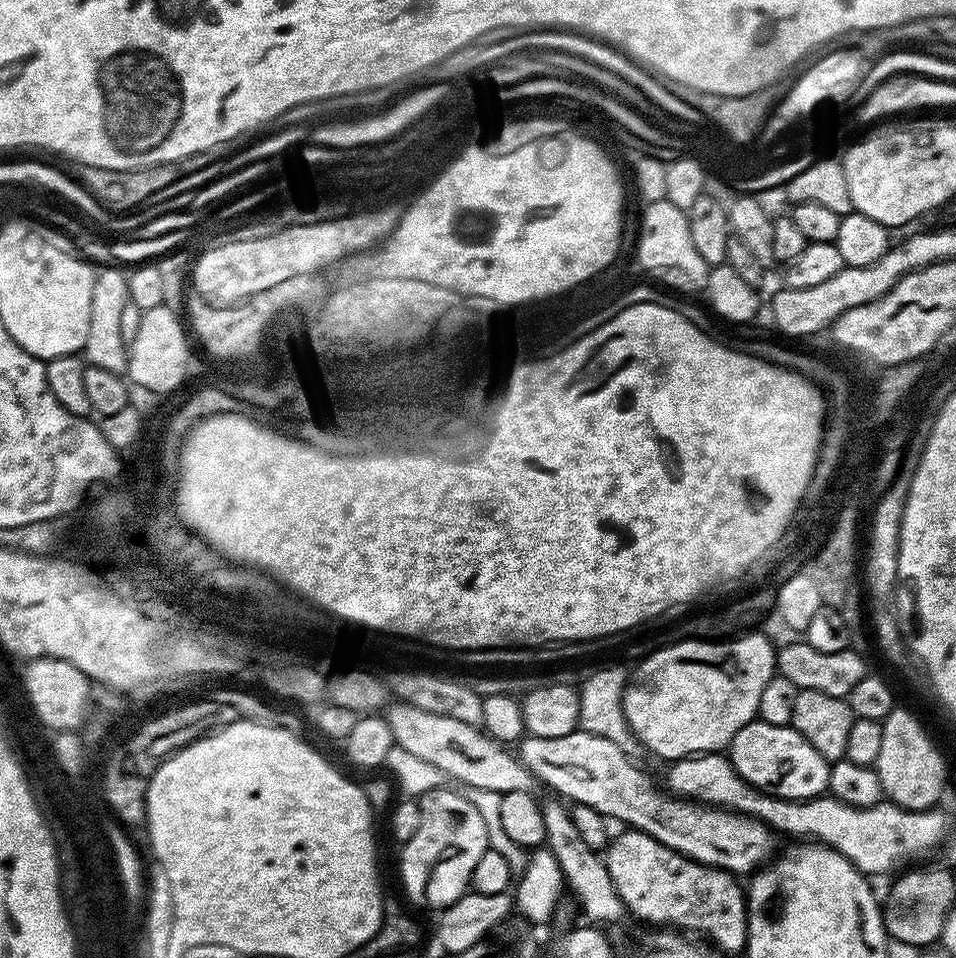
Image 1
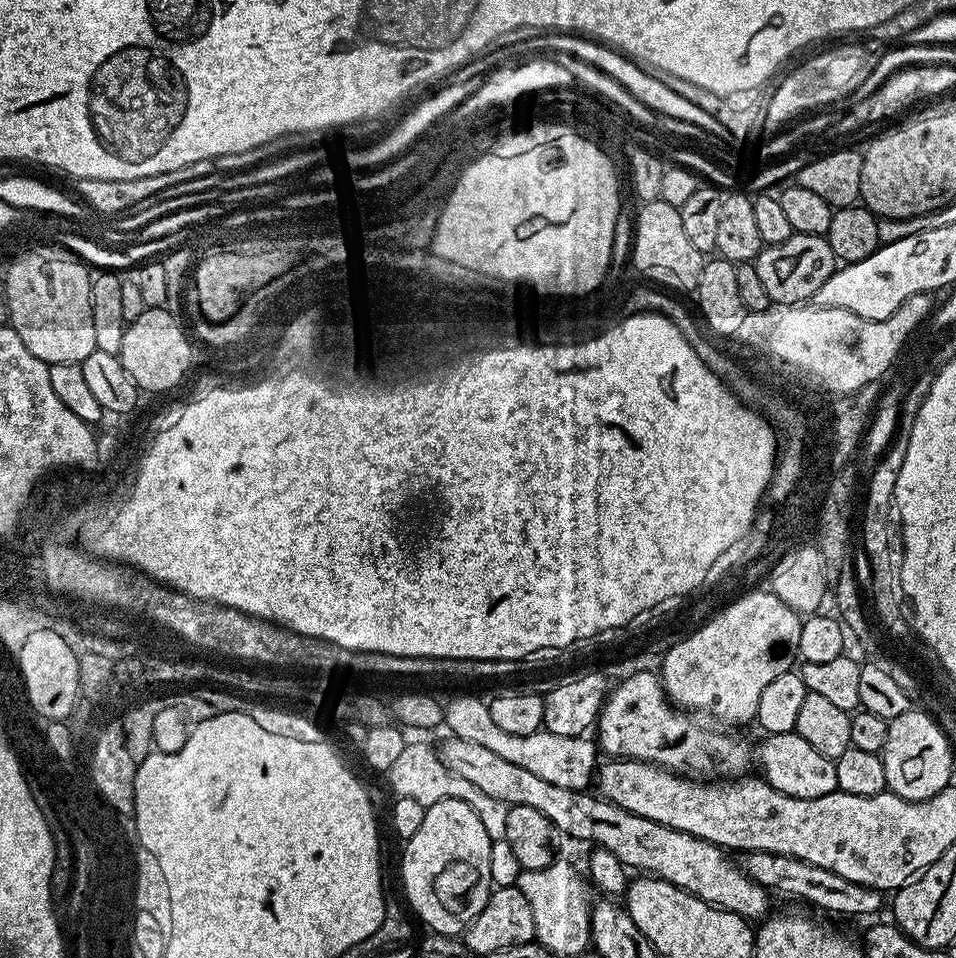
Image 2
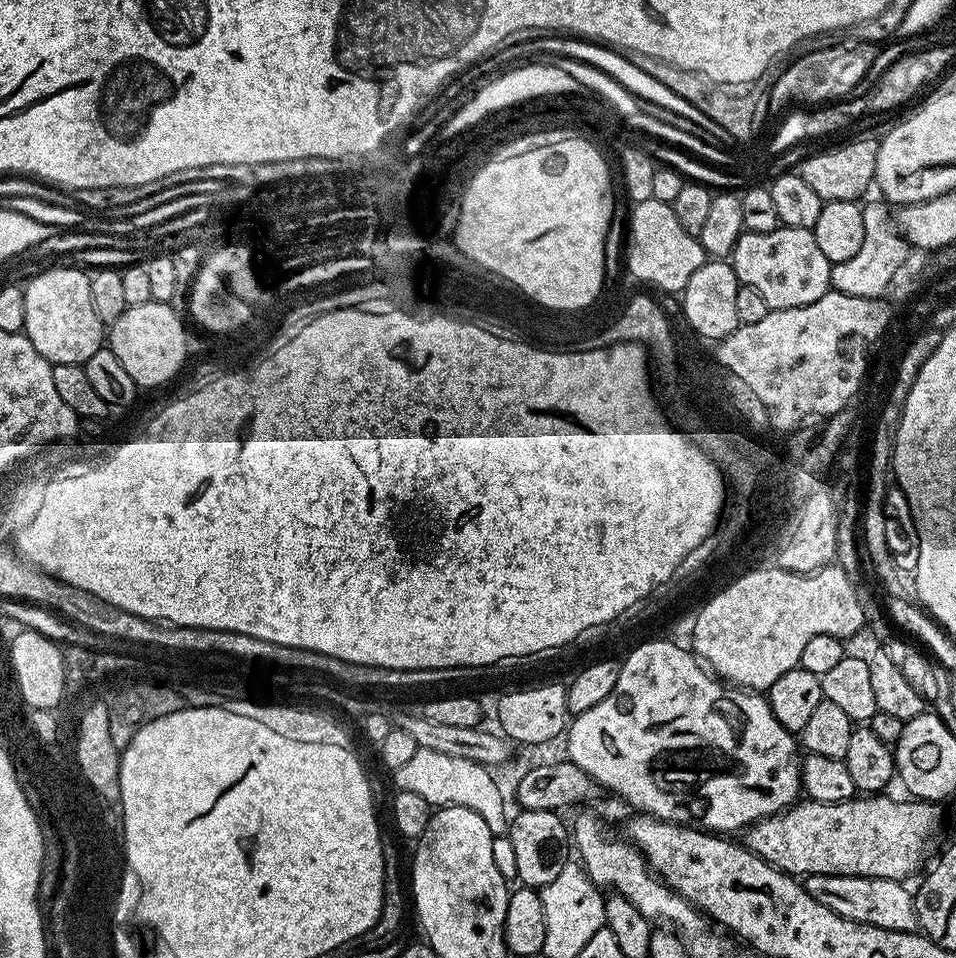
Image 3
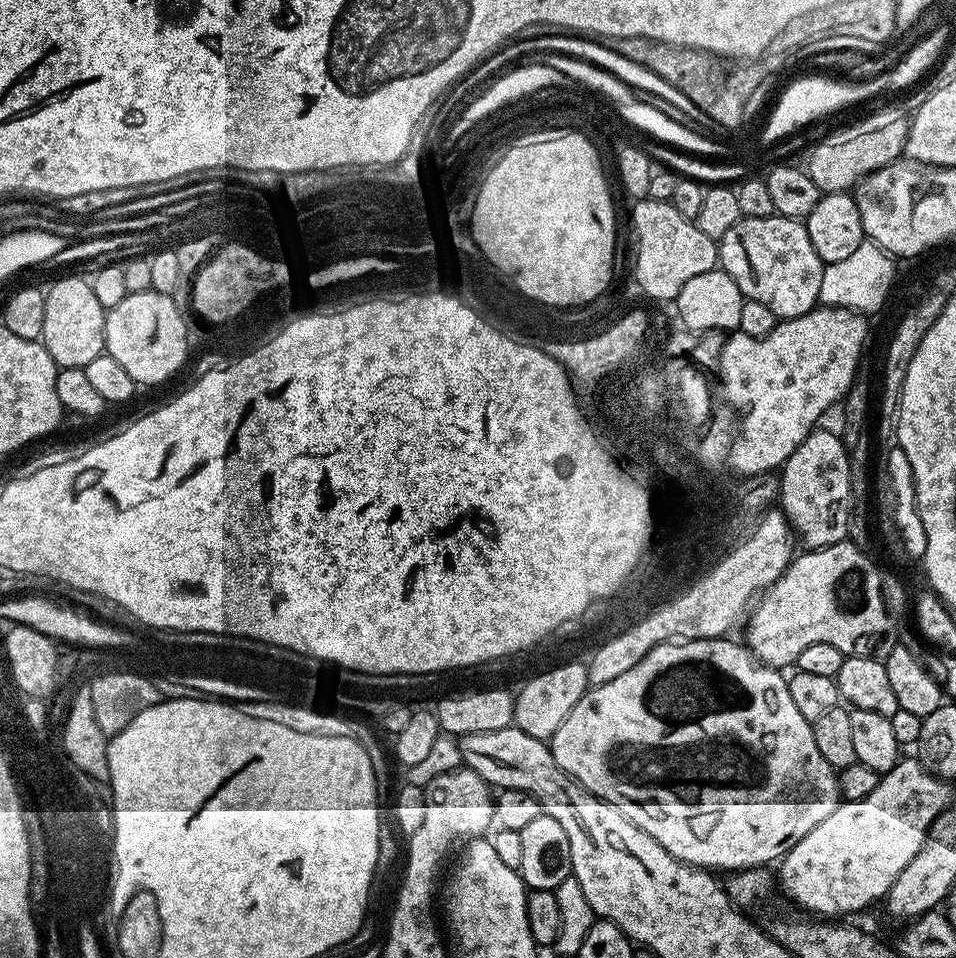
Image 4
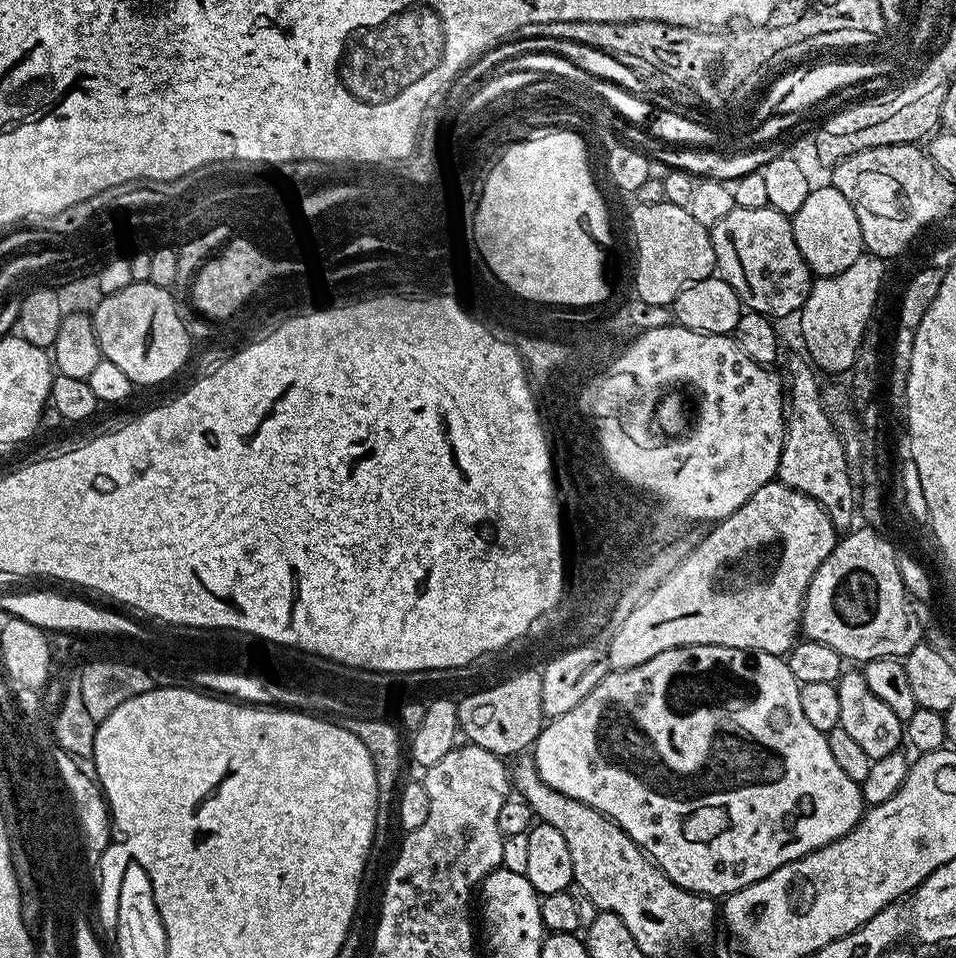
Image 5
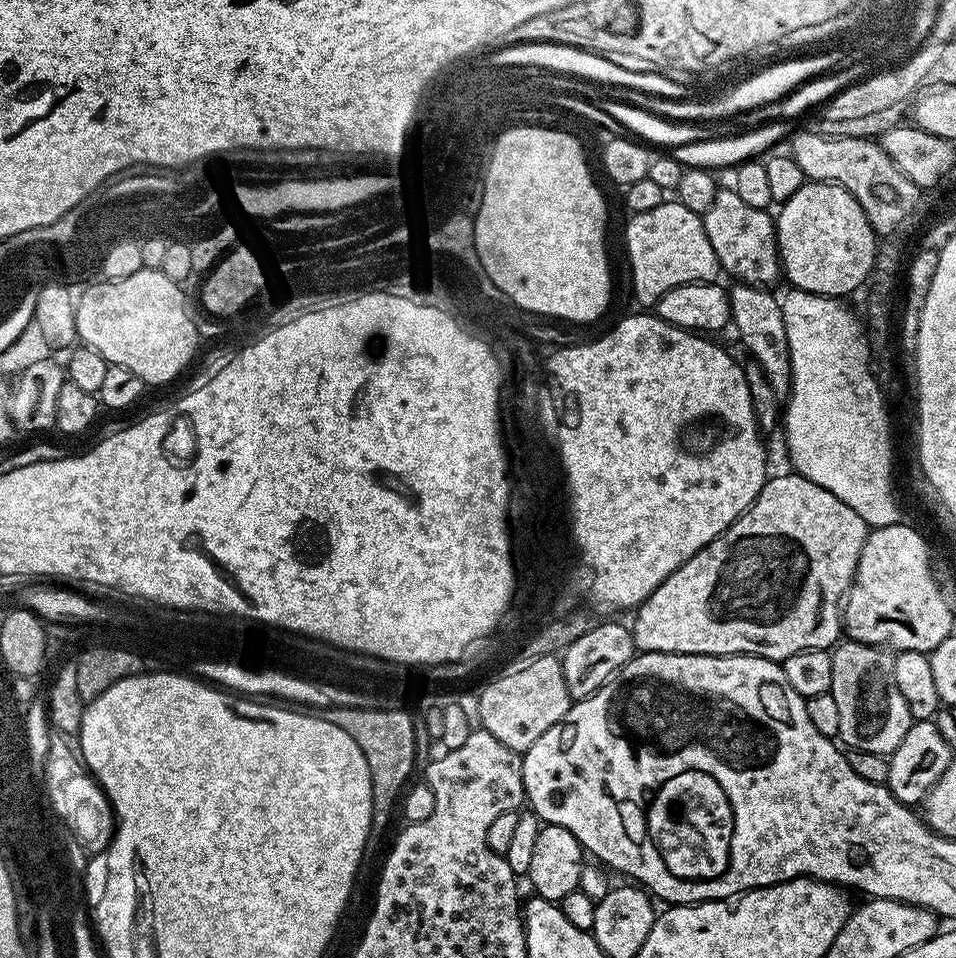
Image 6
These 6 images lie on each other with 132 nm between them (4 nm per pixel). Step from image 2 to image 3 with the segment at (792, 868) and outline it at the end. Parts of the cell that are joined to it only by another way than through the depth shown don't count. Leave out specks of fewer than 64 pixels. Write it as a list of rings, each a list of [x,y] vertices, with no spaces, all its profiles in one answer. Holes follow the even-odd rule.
[[[805,876],[802,883],[815,900],[822,902],[822,906],[830,906],[834,914],[842,914],[842,918],[878,926],[882,930],[917,931],[916,901],[901,881],[869,876]]]

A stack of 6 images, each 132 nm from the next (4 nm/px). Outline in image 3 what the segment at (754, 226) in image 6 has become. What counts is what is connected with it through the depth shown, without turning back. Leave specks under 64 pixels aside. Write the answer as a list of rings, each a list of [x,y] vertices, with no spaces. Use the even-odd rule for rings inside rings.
[[[781,226],[766,234],[744,231],[734,246],[730,263],[740,283],[754,286],[769,310],[810,306],[832,288],[833,264],[822,254],[810,228]]]

